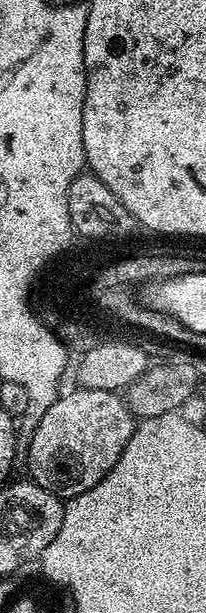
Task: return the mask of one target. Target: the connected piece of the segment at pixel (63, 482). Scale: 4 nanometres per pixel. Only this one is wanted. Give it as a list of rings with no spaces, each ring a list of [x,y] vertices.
[[[82,386],[76,389],[76,392],[64,391],[53,402],[37,426],[25,453],[27,468],[31,471],[30,479],[60,498],[79,496],[85,490],[97,486],[97,482],[101,482],[101,478],[105,478],[105,474],[113,470],[117,458],[121,458],[137,423],[136,417],[131,415],[126,399],[119,392],[93,390]]]

